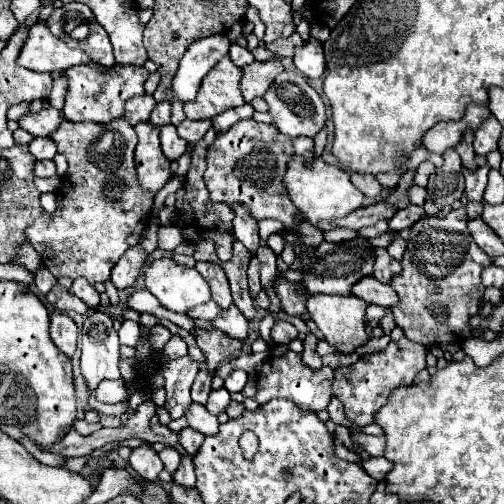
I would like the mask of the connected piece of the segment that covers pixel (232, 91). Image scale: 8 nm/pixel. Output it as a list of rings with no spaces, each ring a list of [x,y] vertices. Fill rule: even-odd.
[[[225,56],[215,64],[215,68],[205,76],[197,98],[185,104],[185,114],[189,120],[215,118],[217,114],[245,104],[239,90],[241,70]]]

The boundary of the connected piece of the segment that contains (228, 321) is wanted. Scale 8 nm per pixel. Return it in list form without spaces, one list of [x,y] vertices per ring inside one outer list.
[[[231,304],[231,308],[221,310],[221,314],[211,322],[213,328],[223,330],[225,334],[237,338],[237,340],[247,340],[249,336],[249,322],[247,318],[239,312],[239,308],[235,308],[235,304]]]

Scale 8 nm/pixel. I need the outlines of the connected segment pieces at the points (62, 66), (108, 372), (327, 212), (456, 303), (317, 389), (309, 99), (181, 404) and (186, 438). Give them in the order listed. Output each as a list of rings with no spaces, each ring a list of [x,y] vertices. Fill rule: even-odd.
[[[37,22],[29,28],[17,62],[35,72],[65,72],[73,66],[89,64],[91,58],[83,50],[69,48],[63,40],[57,40],[43,22]]]
[[[95,310],[81,328],[81,374],[89,392],[95,392],[101,380],[121,378],[119,374],[119,338],[109,314]]]
[[[293,156],[291,164],[287,166],[283,184],[287,188],[287,194],[291,196],[291,202],[299,212],[305,214],[305,220],[309,220],[313,226],[319,226],[321,230],[333,230],[329,222],[333,218],[343,218],[349,212],[363,206],[363,194],[351,184],[349,174],[341,170],[341,166],[325,164],[321,158],[313,158],[311,164],[307,164],[301,156]]]
[[[465,208],[451,210],[447,216],[425,216],[409,228],[407,248],[401,258],[401,274],[391,278],[391,286],[399,296],[399,304],[391,306],[395,324],[411,338],[447,338],[447,340],[415,340],[423,346],[445,342],[461,342],[471,336],[469,318],[479,312],[485,286],[479,278],[481,270],[493,260],[475,246],[467,230]]]
[[[287,352],[283,356],[277,356],[277,358],[269,358],[259,374],[257,374],[257,394],[255,394],[255,400],[259,404],[265,404],[269,402],[271,398],[287,398],[287,400],[293,400],[299,408],[303,410],[311,410],[311,412],[319,412],[319,410],[325,410],[333,392],[331,392],[331,382],[333,382],[333,370],[323,366],[321,370],[311,370],[309,366],[305,366],[301,362],[301,354],[295,354],[295,352]]]
[[[285,70],[281,72],[275,82],[271,84],[271,88],[265,94],[265,100],[269,104],[269,112],[275,118],[275,126],[279,128],[279,132],[287,134],[287,136],[307,136],[313,138],[327,122],[327,108],[321,100],[321,96],[307,84],[305,76],[293,70]]]
[[[189,356],[169,360],[159,366],[159,372],[165,376],[165,410],[169,412],[171,420],[177,420],[183,416],[183,412],[191,404],[189,388],[197,376],[197,362],[193,362]]]
[[[183,428],[181,432],[179,432],[179,444],[185,448],[185,452],[187,454],[195,454],[197,450],[199,450],[199,446],[201,446],[201,442],[203,442],[203,434],[201,432],[195,432],[193,428]]]

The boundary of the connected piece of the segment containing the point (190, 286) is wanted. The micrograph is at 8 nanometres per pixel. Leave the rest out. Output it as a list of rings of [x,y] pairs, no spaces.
[[[157,258],[145,268],[147,290],[173,312],[187,312],[189,308],[211,300],[211,290],[195,268],[177,264],[173,258]]]

